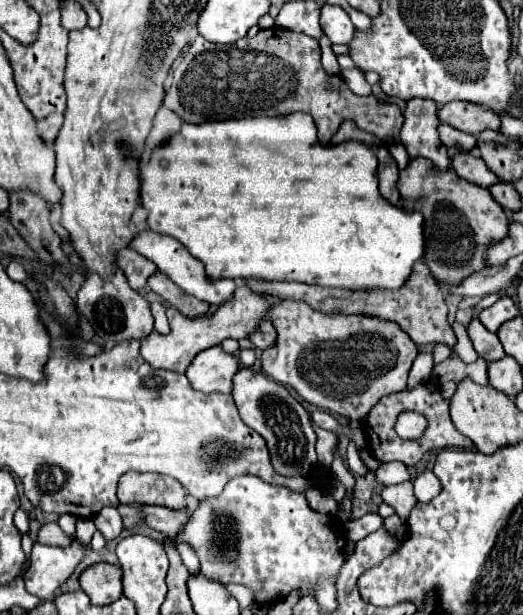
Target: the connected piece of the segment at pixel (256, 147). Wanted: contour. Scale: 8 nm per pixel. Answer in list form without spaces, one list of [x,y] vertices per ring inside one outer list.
[[[303,113],[285,117],[243,117],[229,121],[211,121],[201,125],[185,123],[177,135],[165,147],[153,149],[147,165],[141,165],[141,201],[149,211],[149,229],[163,235],[171,235],[185,245],[185,249],[203,261],[209,277],[213,279],[247,279],[257,277],[265,281],[297,281],[321,287],[343,287],[343,289],[393,289],[401,287],[415,261],[423,259],[423,215],[419,211],[407,211],[403,205],[391,205],[379,195],[377,189],[377,159],[375,153],[361,141],[343,141],[339,144],[323,145],[317,138],[313,119]]]

